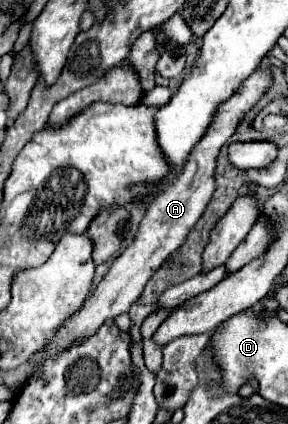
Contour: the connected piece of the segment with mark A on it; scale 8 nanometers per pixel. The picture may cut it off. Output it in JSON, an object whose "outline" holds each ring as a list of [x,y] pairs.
{"outline":[[[260,65],[250,77],[246,77],[242,81],[242,85],[232,93],[230,99],[226,99],[224,103],[218,105],[216,115],[212,119],[212,123],[208,125],[208,131],[204,133],[204,137],[196,143],[196,147],[192,149],[192,155],[188,157],[184,169],[180,171],[180,175],[176,175],[176,179],[170,181],[168,189],[160,191],[150,203],[148,203],[148,211],[146,217],[140,223],[138,235],[134,239],[134,243],[110,265],[108,273],[104,275],[104,279],[98,283],[94,295],[90,295],[84,303],[84,307],[80,311],[76,311],[74,315],[70,315],[54,333],[54,337],[44,345],[44,349],[40,351],[40,355],[36,357],[32,369],[28,371],[26,381],[16,385],[16,391],[22,391],[28,385],[30,377],[36,377],[42,367],[44,361],[54,359],[56,355],[60,355],[62,351],[74,347],[76,343],[82,343],[84,339],[92,337],[100,325],[104,325],[104,321],[114,319],[116,315],[124,313],[130,309],[130,305],[142,295],[146,281],[160,269],[160,265],[164,263],[164,259],[176,251],[176,247],[180,247],[180,243],[186,239],[188,231],[194,227],[194,223],[200,219],[200,215],[204,213],[208,201],[212,199],[212,193],[216,189],[216,181],[214,181],[214,171],[216,171],[216,159],[218,153],[222,149],[222,145],[236,133],[240,121],[244,119],[244,115],[260,101],[260,97],[270,89],[272,85],[272,71],[270,65]]]}

